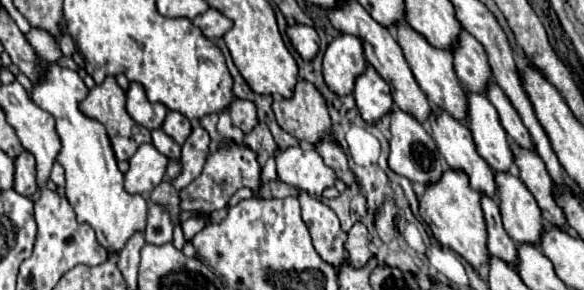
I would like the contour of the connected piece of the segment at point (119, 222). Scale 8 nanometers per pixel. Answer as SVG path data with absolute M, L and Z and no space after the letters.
M31 26L31 30L25 34L25 40L35 50L39 62L47 64L41 68L39 80L33 84L29 96L37 106L55 118L55 130L61 138L61 152L57 156L57 162L65 170L67 200L73 206L77 220L89 224L95 230L99 244L107 252L119 252L137 230L143 230L147 218L147 200L139 194L125 192L123 174L117 168L115 152L111 148L105 126L79 110L79 102L89 94L89 88L77 72L59 66L59 58L63 54L57 38L47 30Z

